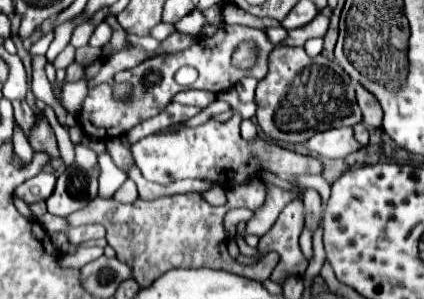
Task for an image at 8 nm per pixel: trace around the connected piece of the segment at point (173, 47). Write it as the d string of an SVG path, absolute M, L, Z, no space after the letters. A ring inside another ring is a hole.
M174 32L172 36L168 36L168 38L162 42L160 52L168 52L168 54L170 54L170 52L180 52L180 50L190 48L194 42L196 42L194 36L182 34L182 32Z

